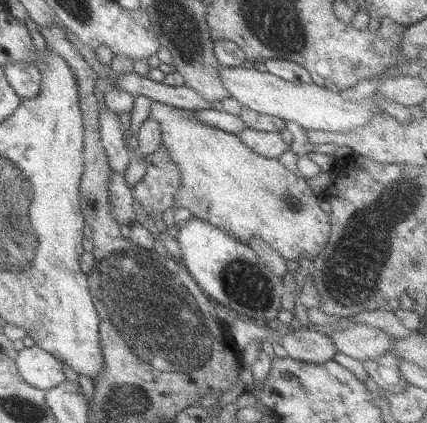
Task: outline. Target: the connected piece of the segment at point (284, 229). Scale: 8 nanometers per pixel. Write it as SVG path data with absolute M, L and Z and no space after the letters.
M154 102L150 106L149 117L160 124L161 145L166 146L172 161L181 173L180 188L176 190L173 197L175 210L185 208L195 218L223 230L245 244L251 238L261 238L285 260L298 262L306 258L313 261L323 248L326 248L331 235L328 213L321 210L319 206L321 200L315 196L305 179L286 169L278 158L265 158L253 152L253 149L243 144L236 134L205 126L198 120L194 120L190 111L181 111L177 107Z

